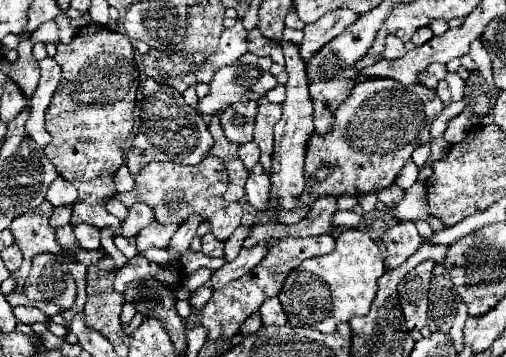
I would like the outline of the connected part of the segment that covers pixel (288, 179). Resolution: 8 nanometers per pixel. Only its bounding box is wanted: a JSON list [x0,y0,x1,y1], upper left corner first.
[271,42,313,224]

